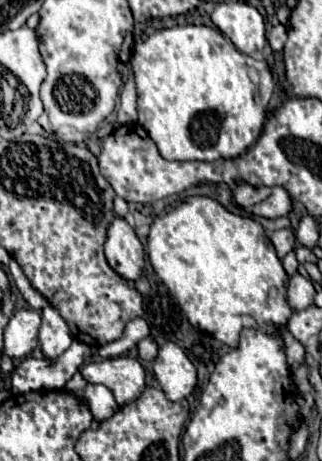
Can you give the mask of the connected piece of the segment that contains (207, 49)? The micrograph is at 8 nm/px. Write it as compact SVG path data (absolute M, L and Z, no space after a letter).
M177 25L177 27L169 27L169 29L159 29L153 35L149 35L147 39L143 39L141 43L137 43L133 47L133 55L131 55L131 71L135 77L135 85L137 85L139 123L145 127L149 137L155 141L159 153L165 159L177 159L177 161L217 161L219 157L231 159L231 157L245 153L249 149L249 145L255 143L255 139L259 137L259 133L263 129L265 105L269 105L269 99L271 99L275 88L273 74L265 61L255 61L253 57L237 51L235 45L221 31L209 29L209 27L195 27L195 25Z

